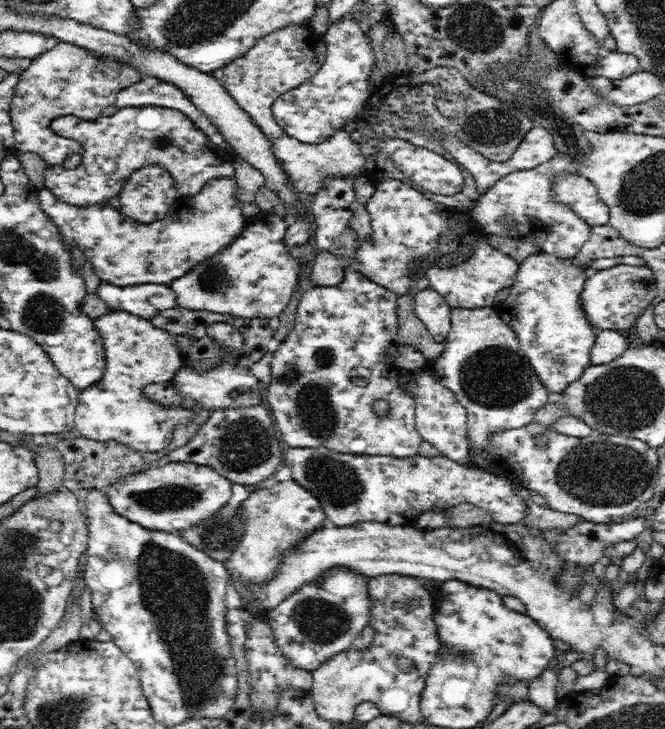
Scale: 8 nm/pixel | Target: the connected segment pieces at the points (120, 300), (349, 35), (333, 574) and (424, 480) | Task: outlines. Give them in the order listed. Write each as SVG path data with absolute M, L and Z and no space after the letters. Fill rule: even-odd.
M101 281L97 295L110 310L128 310L130 314L148 319L158 312L172 310L176 306L176 293L168 285L141 284L120 287Z
M347 15L344 18L333 22L325 33L325 45L327 48L326 61L313 78L302 82L300 86L285 92L272 106L276 122L292 138L297 138L306 144L320 144L328 140L336 130L344 128L346 122L359 120L374 85L370 85L370 76L376 64L376 54L372 48L371 39L364 34L360 27L359 17Z
M346 567L330 569L324 576L320 576L316 582L308 582L298 592L290 595L276 608L267 612L267 620L274 631L278 647L282 649L284 657L296 668L303 671L316 670L326 660L340 652L346 652L351 648L354 638L368 626L370 622L370 594L369 578L362 574L356 574Z
M289 446L288 450L283 451L283 459L285 465L292 470L292 479L321 502L327 523L336 527L371 521L387 526L415 527L419 515L426 510L432 510L434 506L452 508L462 502L469 502L488 510L496 523L506 525L522 523L528 514L524 499L517 493L516 485L512 481L494 472L488 472L480 466L468 468L442 455L426 457L418 454L413 457L398 458L380 454L342 454L325 446L318 446L318 448Z

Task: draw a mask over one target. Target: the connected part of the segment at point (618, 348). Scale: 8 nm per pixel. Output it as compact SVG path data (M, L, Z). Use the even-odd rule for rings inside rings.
M599 329L596 331L595 343L591 350L591 364L612 362L622 356L628 347L628 337L625 334L610 329Z

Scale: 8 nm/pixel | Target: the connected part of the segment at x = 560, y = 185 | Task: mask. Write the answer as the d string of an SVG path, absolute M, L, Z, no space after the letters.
M578 174L557 175L551 181L550 195L591 227L609 224L609 208L599 197L597 186Z

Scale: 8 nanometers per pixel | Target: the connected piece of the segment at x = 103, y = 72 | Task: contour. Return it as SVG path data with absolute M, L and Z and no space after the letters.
M61 41L52 50L33 58L30 67L19 76L10 108L15 150L38 154L46 168L62 166L72 154L83 154L78 141L57 135L51 129L51 122L55 118L74 115L82 120L94 121L104 108L115 104L121 90L143 78L132 66L126 67L110 57L101 58Z

